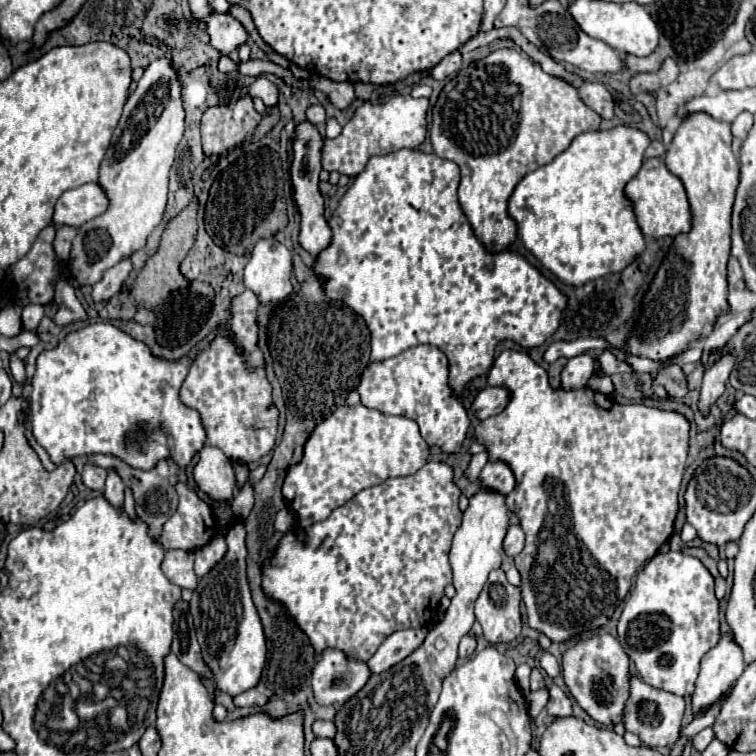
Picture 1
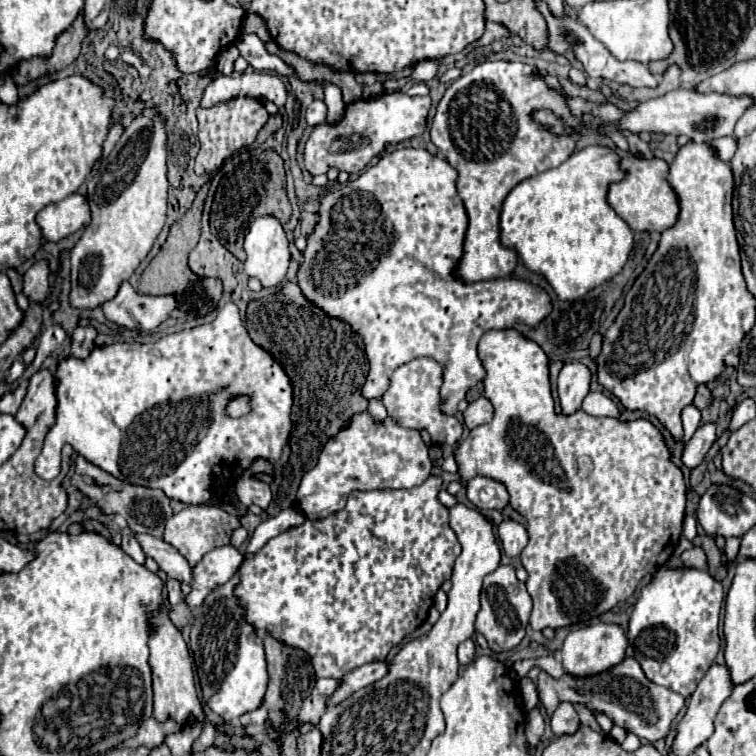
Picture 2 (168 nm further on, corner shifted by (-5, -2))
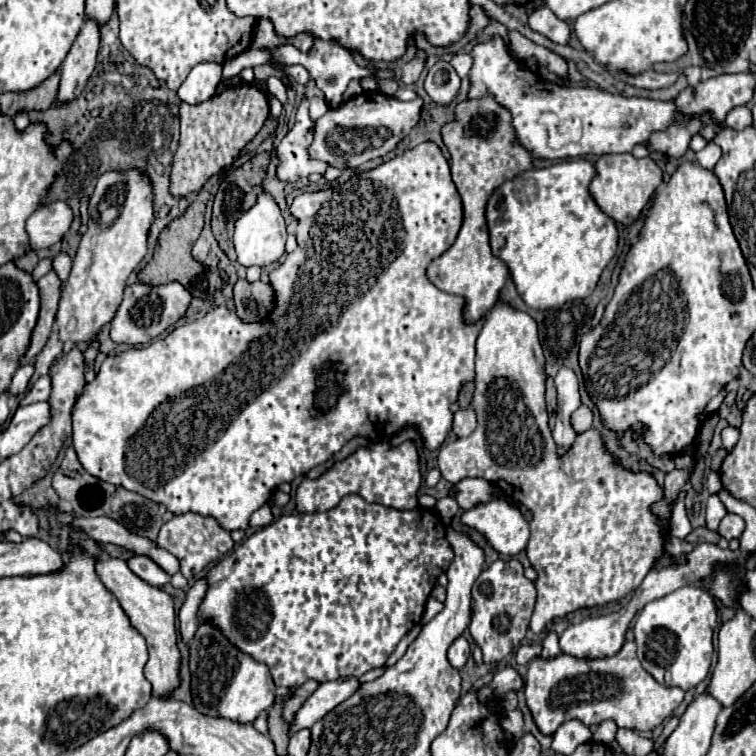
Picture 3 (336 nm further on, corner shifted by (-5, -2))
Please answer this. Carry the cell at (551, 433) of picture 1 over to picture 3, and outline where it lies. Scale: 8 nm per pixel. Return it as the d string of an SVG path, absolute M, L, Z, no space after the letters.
M498 301L488 311L478 335L474 383L476 391L470 407L478 415L478 425L468 437L440 447L438 467L442 477L450 483L458 483L466 477L486 479L532 511L532 537L526 553L532 567L538 571L538 599L530 619L530 629L534 633L542 633L552 619L562 619L580 607L606 605L626 597L642 583L656 559L660 559L664 553L664 531L658 527L658 523L654 523L654 515L650 515L650 503L656 503L658 495L662 495L656 479L648 473L632 473L616 467L612 455L602 443L600 433L594 429L578 435L574 447L562 459L558 459L546 415L546 373L536 321L506 301Z

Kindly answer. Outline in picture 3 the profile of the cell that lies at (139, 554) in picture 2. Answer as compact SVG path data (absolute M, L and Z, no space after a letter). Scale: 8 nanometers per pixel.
M134 555L128 559L128 567L146 583L154 585L154 587L164 587L166 583L170 583L170 575L166 571L162 571L150 557L144 555Z

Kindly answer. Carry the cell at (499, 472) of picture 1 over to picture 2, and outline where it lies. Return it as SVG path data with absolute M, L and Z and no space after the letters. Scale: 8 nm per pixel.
M474 477L466 483L468 499L478 507L478 509L498 509L502 511L508 505L510 493L508 489L490 477Z

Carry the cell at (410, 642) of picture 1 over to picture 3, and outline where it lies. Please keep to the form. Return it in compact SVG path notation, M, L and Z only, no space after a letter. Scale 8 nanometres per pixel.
M356 677L320 683L318 689L306 699L306 703L296 711L294 721L290 723L290 733L296 733L300 729L310 729L328 711L332 711L342 701L346 701L358 689L358 685L360 683Z

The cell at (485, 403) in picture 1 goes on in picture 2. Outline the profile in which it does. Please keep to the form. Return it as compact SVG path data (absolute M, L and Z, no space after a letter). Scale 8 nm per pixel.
M480 397L480 399L472 401L468 405L468 409L464 411L464 425L468 429L474 429L478 425L490 423L492 417L494 417L494 405L486 397Z

